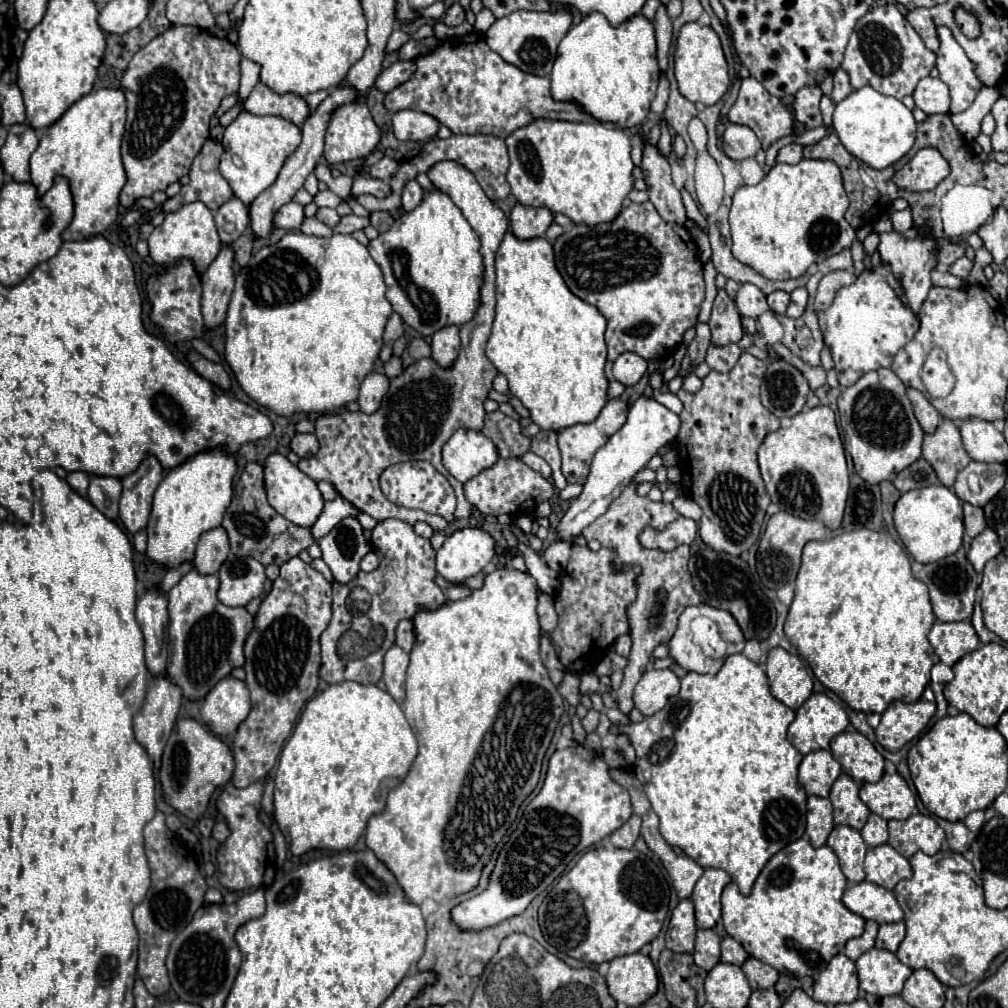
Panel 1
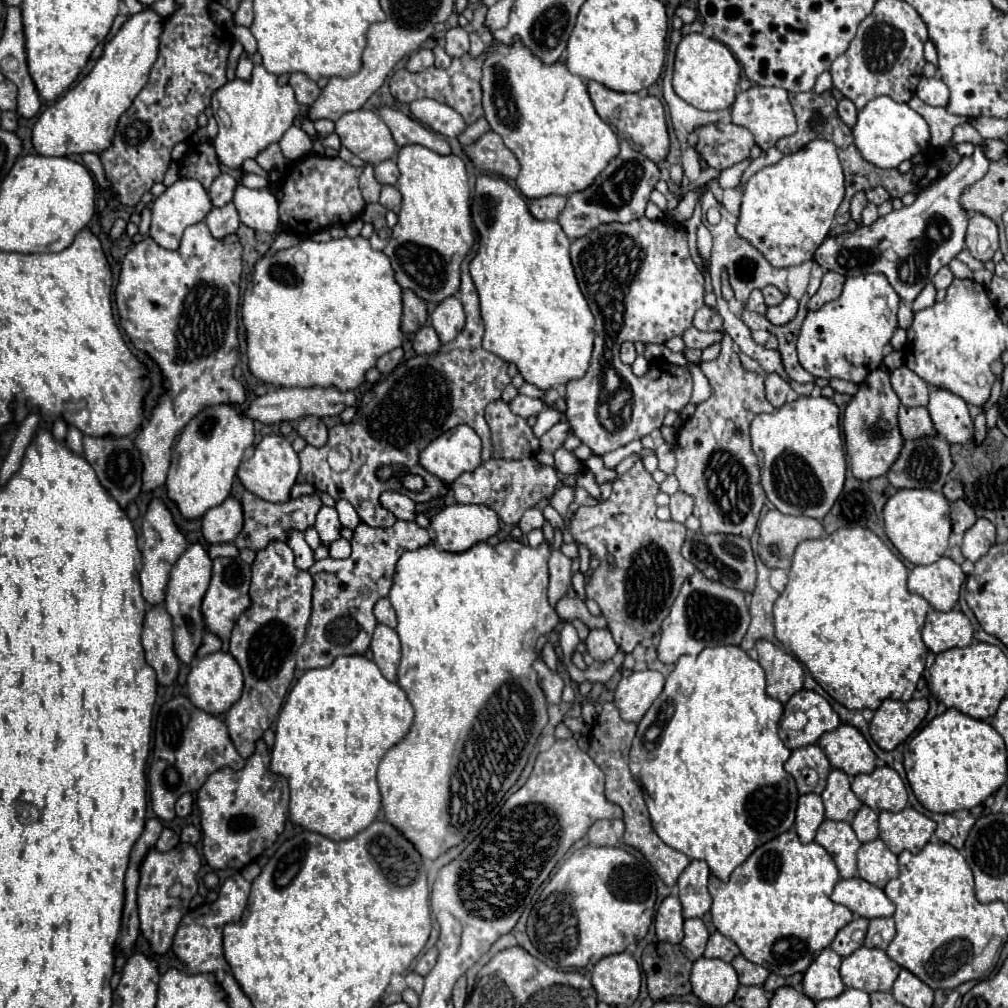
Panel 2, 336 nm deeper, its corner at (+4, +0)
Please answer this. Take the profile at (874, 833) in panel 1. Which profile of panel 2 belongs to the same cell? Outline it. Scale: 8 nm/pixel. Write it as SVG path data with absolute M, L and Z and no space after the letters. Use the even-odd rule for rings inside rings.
M861 806L861 810L857 812L851 826L853 826L853 830L861 842L871 842L871 840L879 838L877 812L873 812L869 806Z

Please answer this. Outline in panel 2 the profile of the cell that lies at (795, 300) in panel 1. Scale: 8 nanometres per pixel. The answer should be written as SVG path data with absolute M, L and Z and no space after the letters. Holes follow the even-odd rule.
M785 296L781 304L767 308L765 316L771 324L787 324L789 320L795 318L795 312L797 312L797 300L791 296Z

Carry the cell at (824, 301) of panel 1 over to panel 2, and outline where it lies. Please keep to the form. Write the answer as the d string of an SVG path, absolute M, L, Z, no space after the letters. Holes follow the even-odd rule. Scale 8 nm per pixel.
M827 272L827 274L823 276L823 280L821 280L819 290L815 292L815 296L811 296L811 300L809 300L809 304L807 304L809 310L819 310L823 304L835 300L835 298L841 294L841 290L843 290L843 282L845 282L845 278L843 278L841 274L837 274L837 272Z

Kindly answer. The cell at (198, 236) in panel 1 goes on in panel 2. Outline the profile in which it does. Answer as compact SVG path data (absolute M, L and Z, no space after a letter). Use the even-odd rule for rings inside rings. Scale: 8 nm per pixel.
M181 178L175 184L171 184L161 196L157 196L151 204L151 212L153 212L153 222L151 222L151 232L149 236L163 248L167 250L175 250L179 248L179 240L183 236L183 230L191 224L201 222L207 212L213 208L207 190L197 182L197 180L189 180L189 178Z

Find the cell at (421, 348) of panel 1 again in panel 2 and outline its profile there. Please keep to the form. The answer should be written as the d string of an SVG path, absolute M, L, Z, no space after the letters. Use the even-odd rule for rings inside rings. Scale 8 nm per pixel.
M429 324L423 326L423 328L415 334L415 338L413 338L413 350L415 350L417 354L433 354L433 352L439 350L439 346L441 346L439 336L437 336L435 328L429 326Z

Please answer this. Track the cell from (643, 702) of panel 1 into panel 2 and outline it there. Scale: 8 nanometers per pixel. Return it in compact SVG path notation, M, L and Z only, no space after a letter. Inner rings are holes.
M645 670L633 672L631 676L621 678L615 688L615 706L619 714L627 722L639 722L643 714L649 710L653 700L661 694L665 678L661 672Z

